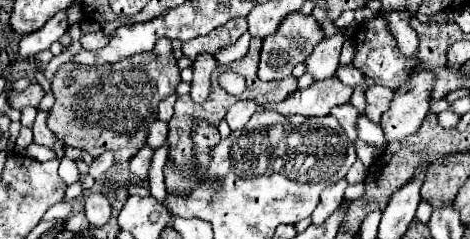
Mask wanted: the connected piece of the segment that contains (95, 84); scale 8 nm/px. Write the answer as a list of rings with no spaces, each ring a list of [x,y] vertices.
[[[169,38],[157,40],[151,52],[129,56],[117,64],[77,68],[77,80],[71,86],[65,86],[67,74],[69,70],[61,64],[51,82],[55,104],[47,118],[49,130],[67,146],[87,150],[91,156],[113,150],[115,164],[131,160],[145,144],[149,124],[157,120],[157,104],[175,92],[181,80]]]

